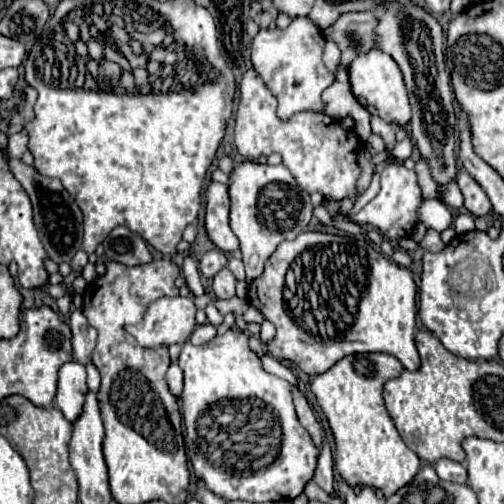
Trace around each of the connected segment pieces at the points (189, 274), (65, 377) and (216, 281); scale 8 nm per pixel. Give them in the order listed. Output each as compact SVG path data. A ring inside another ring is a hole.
M187 256L184 259L182 264L182 275L194 296L201 296L204 294L204 288L202 286L201 275L197 263L191 256Z
M77 359L67 361L59 369L59 381L57 381L57 395L55 395L55 405L61 409L67 421L75 421L81 413L83 399L87 393L87 373L85 365L79 363Z
M225 267L225 269L221 269L215 277L213 277L213 291L215 291L215 295L219 297L219 299L229 299L229 297L233 297L235 295L235 277L233 277L233 273Z

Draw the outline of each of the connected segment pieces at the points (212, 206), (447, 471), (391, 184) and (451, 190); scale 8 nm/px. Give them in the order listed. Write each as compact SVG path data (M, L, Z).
M209 183L207 187L207 205L205 205L205 231L207 237L221 249L221 251L235 251L239 249L239 239L229 227L229 195L227 185L223 183Z
M439 459L433 467L435 467L441 481L467 483L467 469L465 469L463 463L457 463L457 461L451 461L451 459Z
M395 164L392 167L386 167L381 171L380 176L381 191L377 193L375 199L371 199L359 213L355 213L351 217L351 221L359 223L359 225L373 225L377 227L383 237L387 237L389 241L397 241L401 237L411 235L417 217L415 217L415 209L421 203L421 191L417 187L417 177L415 171L405 169L403 165Z
M451 183L449 187L445 187L445 189L443 189L443 195L439 195L439 199L445 201L445 203L447 203L449 207L453 207L455 211L459 211L459 209L463 207L463 195L461 195L457 183Z

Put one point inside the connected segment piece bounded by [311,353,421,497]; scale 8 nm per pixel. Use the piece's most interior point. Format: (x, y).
(369, 451)

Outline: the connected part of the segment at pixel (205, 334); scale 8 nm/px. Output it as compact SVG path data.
M205 323L205 325L195 327L195 331L191 333L191 339L189 339L189 341L191 341L193 345L203 345L203 343L211 341L215 335L217 335L217 329L215 329L211 323Z

